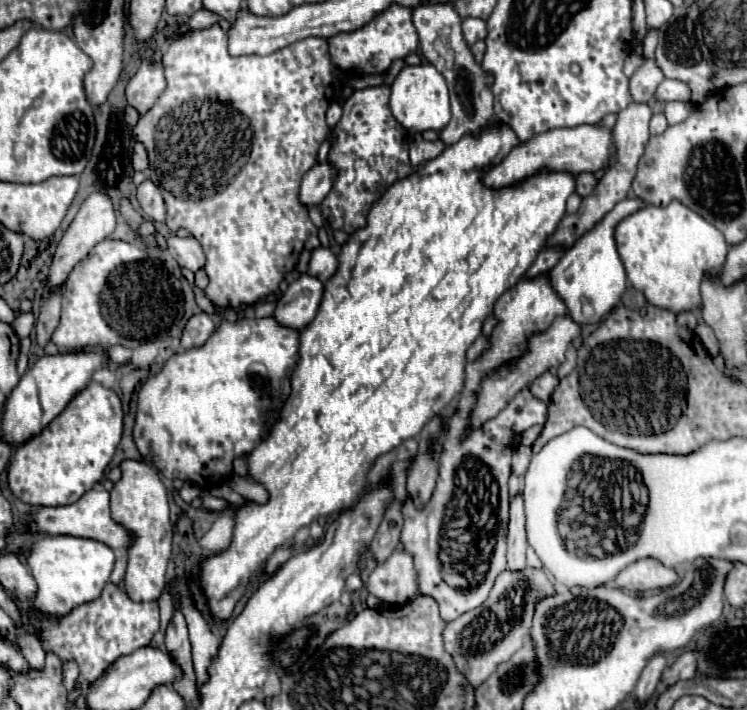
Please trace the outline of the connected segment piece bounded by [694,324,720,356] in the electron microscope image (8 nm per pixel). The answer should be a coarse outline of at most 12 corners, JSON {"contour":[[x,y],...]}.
{"contour":[[698,324],[694,332],[712,356],[720,356],[714,332],[706,324]]}

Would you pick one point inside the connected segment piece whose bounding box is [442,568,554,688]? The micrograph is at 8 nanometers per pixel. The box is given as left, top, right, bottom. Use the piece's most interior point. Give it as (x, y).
(479, 640)

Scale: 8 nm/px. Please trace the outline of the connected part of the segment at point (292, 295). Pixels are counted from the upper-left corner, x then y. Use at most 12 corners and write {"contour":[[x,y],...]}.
{"contour":[[308,274],[278,298],[272,318],[302,330],[318,310],[324,284]]}

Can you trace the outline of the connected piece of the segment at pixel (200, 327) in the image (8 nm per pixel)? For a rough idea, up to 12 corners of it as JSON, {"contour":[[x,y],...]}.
{"contour":[[200,312],[188,320],[184,348],[202,346],[214,334],[210,316]]}

